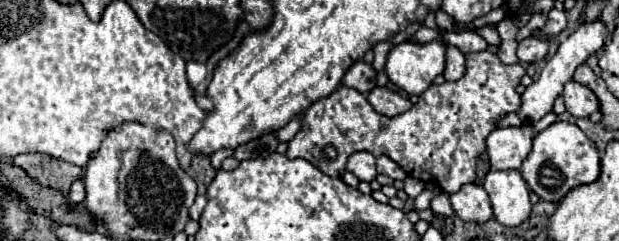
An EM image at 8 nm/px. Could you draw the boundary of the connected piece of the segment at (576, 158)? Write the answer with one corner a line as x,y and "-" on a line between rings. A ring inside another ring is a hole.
557,122
533,138
533,150
521,166
521,176
531,192
545,202
561,202
573,188
591,184
601,174
601,158
595,144
573,124

